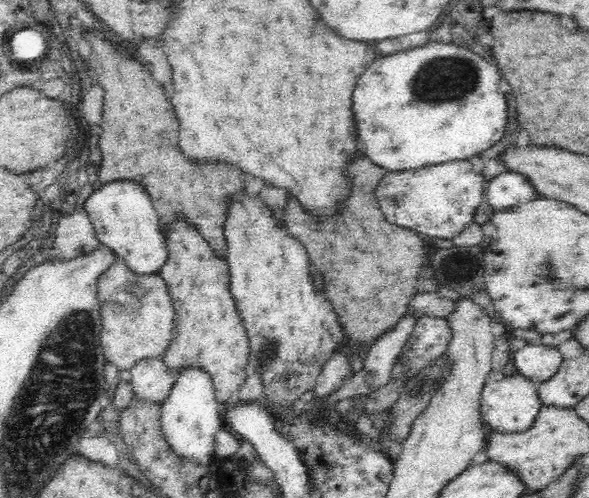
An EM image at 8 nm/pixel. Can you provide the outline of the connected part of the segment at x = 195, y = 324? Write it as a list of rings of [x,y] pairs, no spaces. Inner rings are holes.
[[[176,221],[169,225],[164,234],[167,240],[169,255],[167,263],[159,270],[159,275],[164,279],[168,287],[168,295],[172,297],[172,306],[176,311],[174,318],[174,332],[172,343],[163,355],[163,362],[173,376],[188,370],[190,367],[201,368],[204,373],[212,378],[220,406],[224,408],[228,398],[232,398],[234,392],[238,392],[242,384],[247,380],[247,366],[249,358],[249,340],[246,328],[242,325],[242,319],[236,311],[234,299],[230,294],[230,276],[226,260],[218,257],[204,237],[192,228],[187,221]]]

